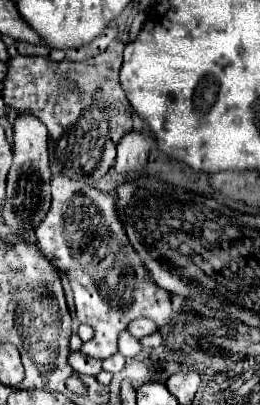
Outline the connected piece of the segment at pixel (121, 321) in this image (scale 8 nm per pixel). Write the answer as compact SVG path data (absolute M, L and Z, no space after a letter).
M65 175L51 177L51 195L53 195L51 209L35 229L37 247L43 251L43 255L51 259L51 263L55 263L55 267L59 267L69 277L77 307L77 319L81 323L91 325L95 329L95 335L107 333L113 337L119 337L119 333L133 319L139 317L149 317L155 323L159 323L159 327L163 327L163 323L167 323L171 315L171 295L151 279L143 259L129 243L123 223L117 217L115 199L107 193L93 189L85 181L71 181Z

